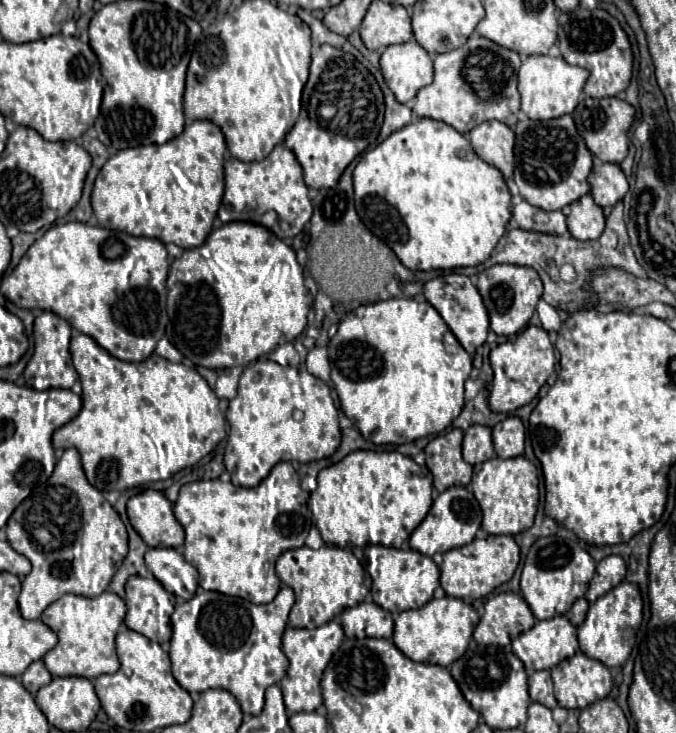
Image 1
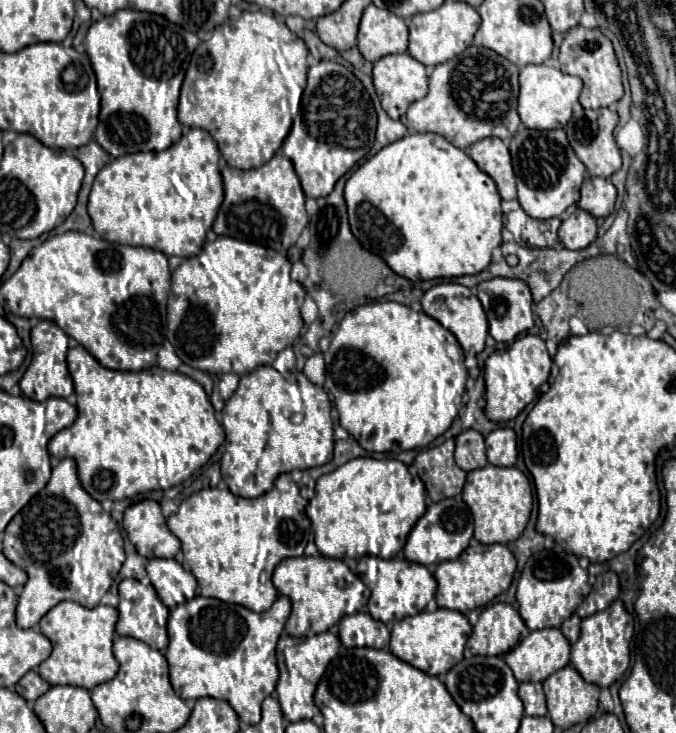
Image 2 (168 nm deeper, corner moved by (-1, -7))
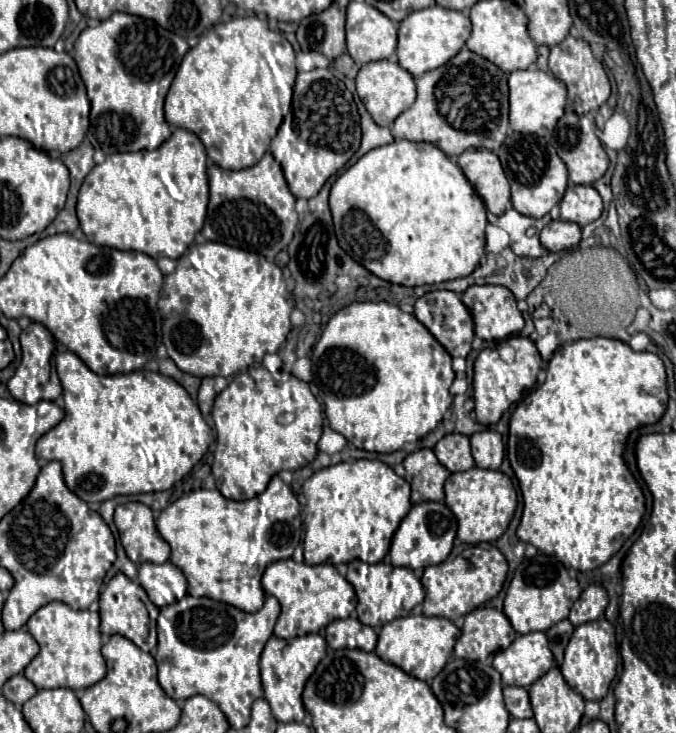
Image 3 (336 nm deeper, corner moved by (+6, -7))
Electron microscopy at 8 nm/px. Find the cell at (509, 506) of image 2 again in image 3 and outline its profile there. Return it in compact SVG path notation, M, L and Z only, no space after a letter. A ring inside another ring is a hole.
M473 467L469 471L449 475L445 481L445 505L457 517L457 537L475 545L495 541L503 535L517 507L517 491L505 473Z

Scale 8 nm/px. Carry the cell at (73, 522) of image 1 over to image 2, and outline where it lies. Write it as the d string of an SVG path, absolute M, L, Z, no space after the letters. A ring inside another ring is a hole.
M62 459L60 465L52 469L48 485L36 497L32 497L30 503L8 523L4 531L4 555L28 573L28 583L24 585L16 607L16 623L22 629L34 627L54 605L66 599L76 601L84 607L100 605L102 595L110 589L114 577L124 563L120 529L110 513L106 513L102 505L84 491L78 481L76 463L72 459Z

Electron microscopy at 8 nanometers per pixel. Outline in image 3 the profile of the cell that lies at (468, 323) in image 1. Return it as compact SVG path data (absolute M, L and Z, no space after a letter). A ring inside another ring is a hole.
M431 291L419 297L415 303L415 317L429 329L429 333L445 347L451 357L467 357L475 337L473 319L469 317L469 311L465 309L465 305L461 305L461 299L453 291Z

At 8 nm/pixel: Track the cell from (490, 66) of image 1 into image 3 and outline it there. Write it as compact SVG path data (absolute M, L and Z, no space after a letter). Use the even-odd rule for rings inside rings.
M463 47L449 63L417 79L417 99L405 113L395 119L391 133L395 141L425 141L439 147L447 157L457 157L469 147L497 151L507 137L507 129L507 73Z

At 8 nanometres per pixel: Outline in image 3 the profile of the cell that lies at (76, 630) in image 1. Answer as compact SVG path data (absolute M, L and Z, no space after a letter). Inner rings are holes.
M53 601L37 609L27 621L27 631L39 643L37 657L25 667L23 675L37 689L85 689L95 685L105 677L105 659L101 655L101 631L99 631L99 613L75 611L61 601Z

